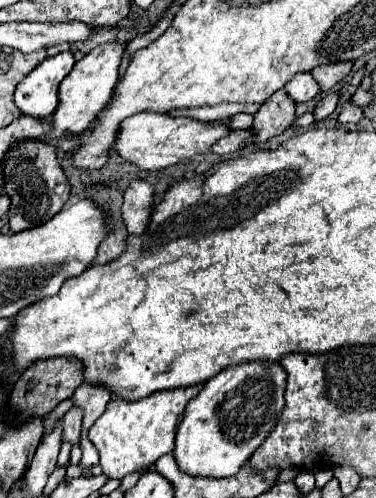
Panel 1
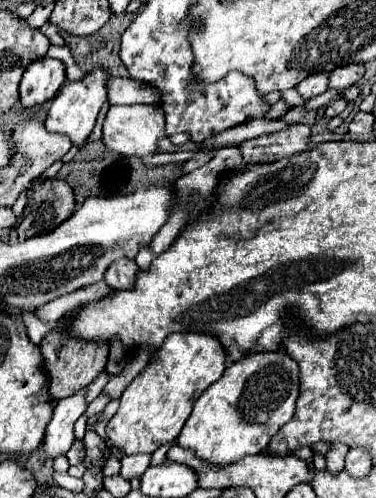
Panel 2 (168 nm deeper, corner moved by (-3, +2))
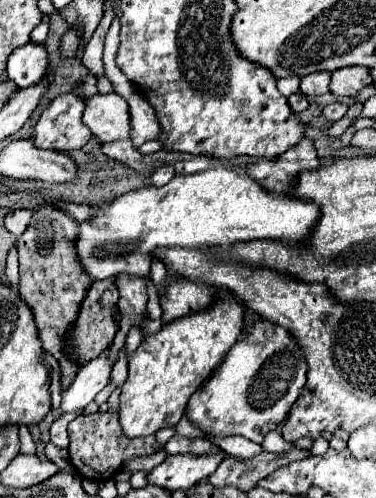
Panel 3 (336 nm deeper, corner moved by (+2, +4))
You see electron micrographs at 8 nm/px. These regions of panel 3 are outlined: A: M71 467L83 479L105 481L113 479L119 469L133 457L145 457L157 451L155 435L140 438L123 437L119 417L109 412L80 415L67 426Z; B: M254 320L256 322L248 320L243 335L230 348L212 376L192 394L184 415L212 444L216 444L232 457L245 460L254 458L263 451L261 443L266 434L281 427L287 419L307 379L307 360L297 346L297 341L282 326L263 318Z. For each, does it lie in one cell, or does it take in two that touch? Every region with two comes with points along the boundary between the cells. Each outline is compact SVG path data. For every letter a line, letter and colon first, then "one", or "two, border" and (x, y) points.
A: one
B: two, border (206, 436), (225, 437), (228, 435), (243, 435), (260, 444)

